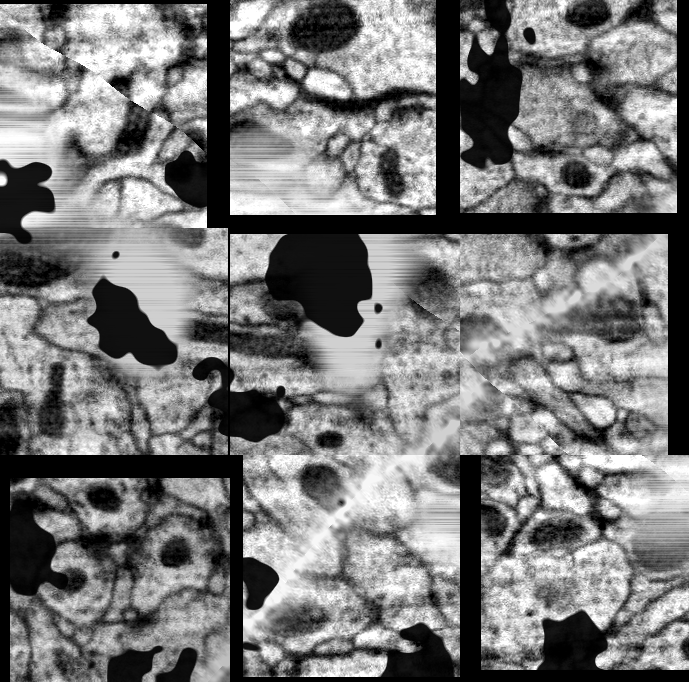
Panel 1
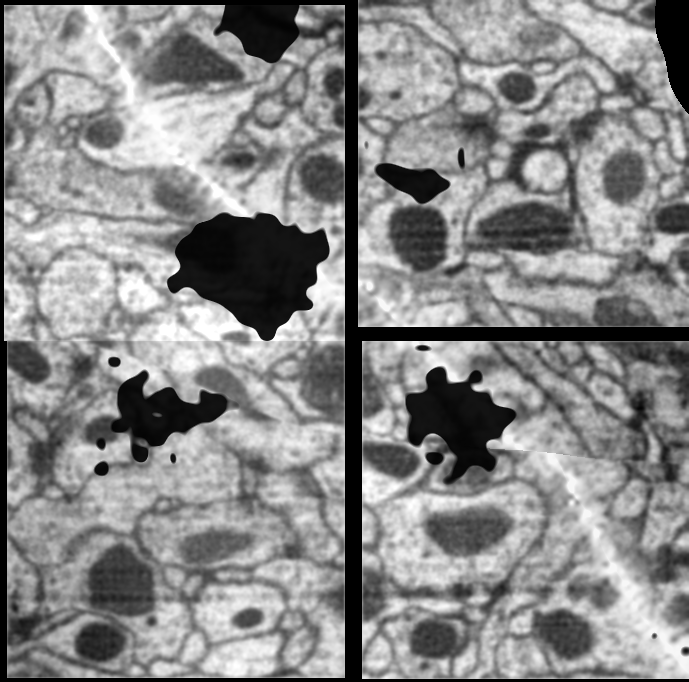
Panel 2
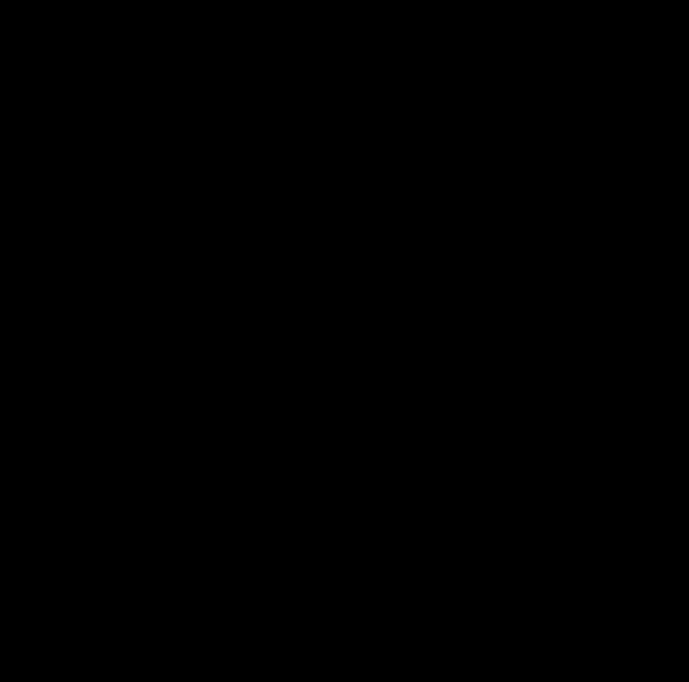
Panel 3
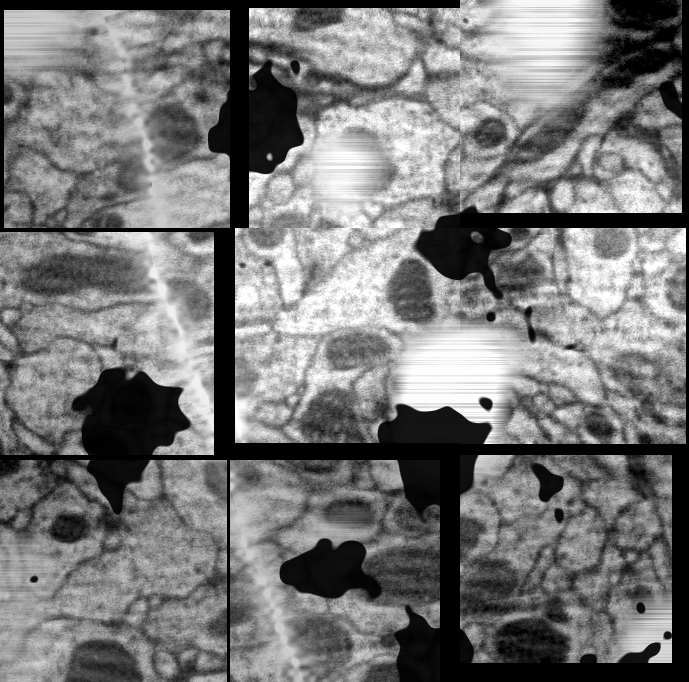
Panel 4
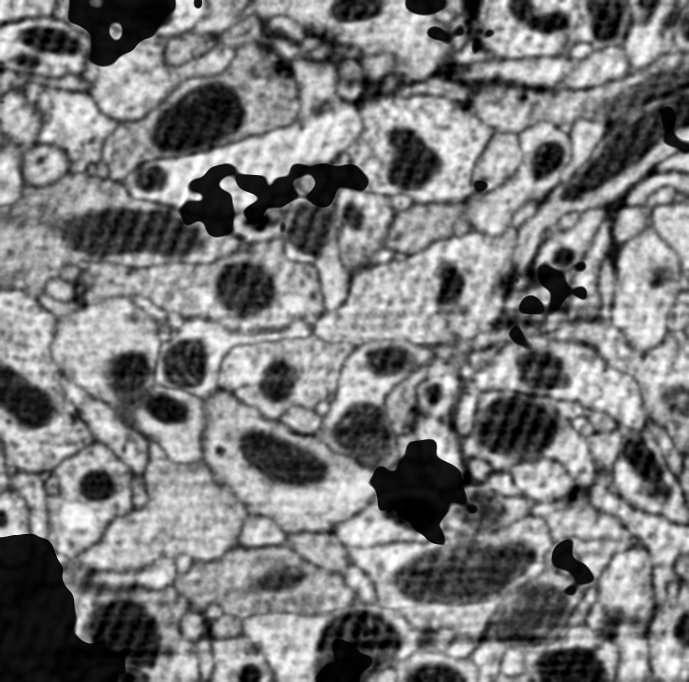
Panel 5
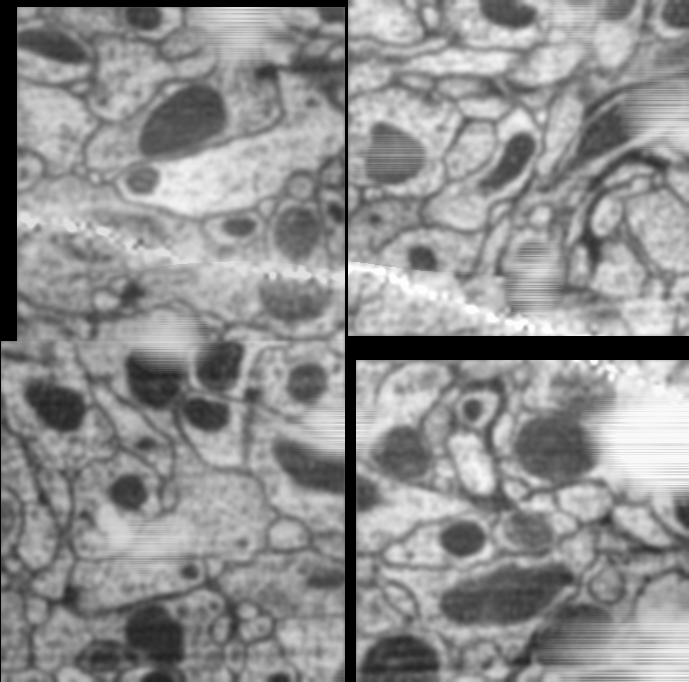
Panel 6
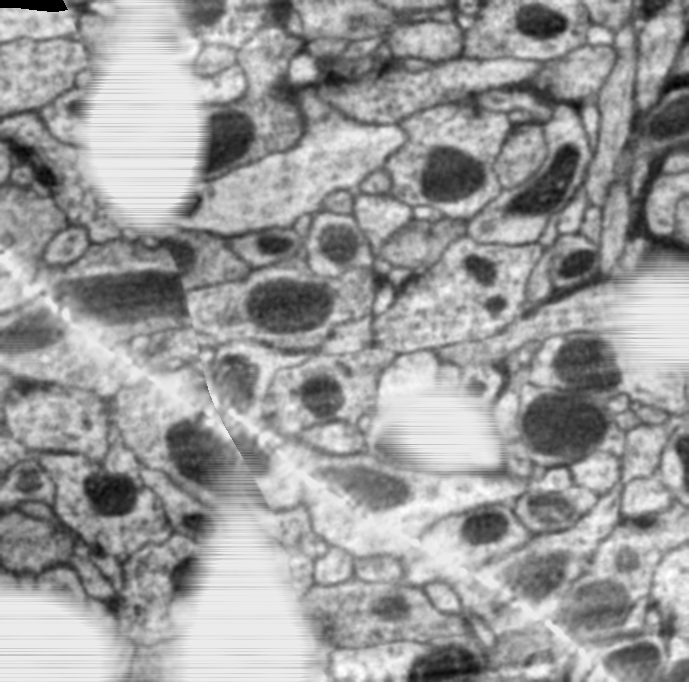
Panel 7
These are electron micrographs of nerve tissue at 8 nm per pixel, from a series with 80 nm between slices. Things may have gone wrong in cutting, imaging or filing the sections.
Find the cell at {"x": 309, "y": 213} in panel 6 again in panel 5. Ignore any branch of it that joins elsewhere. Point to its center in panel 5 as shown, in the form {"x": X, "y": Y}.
{"x": 309, "y": 236}

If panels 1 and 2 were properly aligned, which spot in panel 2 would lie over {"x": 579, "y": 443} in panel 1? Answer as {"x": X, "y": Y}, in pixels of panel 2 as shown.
{"x": 507, "y": 365}

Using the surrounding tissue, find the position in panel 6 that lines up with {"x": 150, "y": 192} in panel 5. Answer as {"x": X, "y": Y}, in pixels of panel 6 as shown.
{"x": 138, "y": 196}

